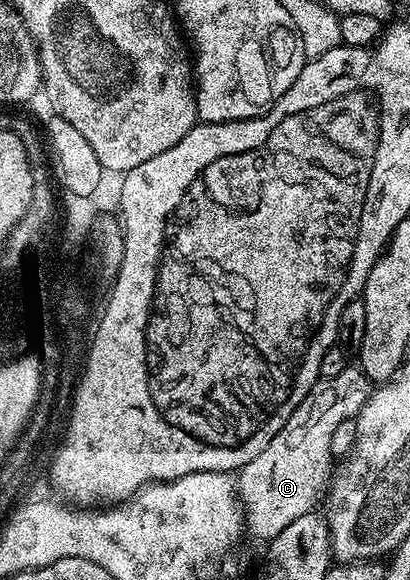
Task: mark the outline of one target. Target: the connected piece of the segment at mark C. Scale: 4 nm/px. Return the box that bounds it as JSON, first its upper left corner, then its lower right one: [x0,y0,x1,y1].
[236,365,371,541]

